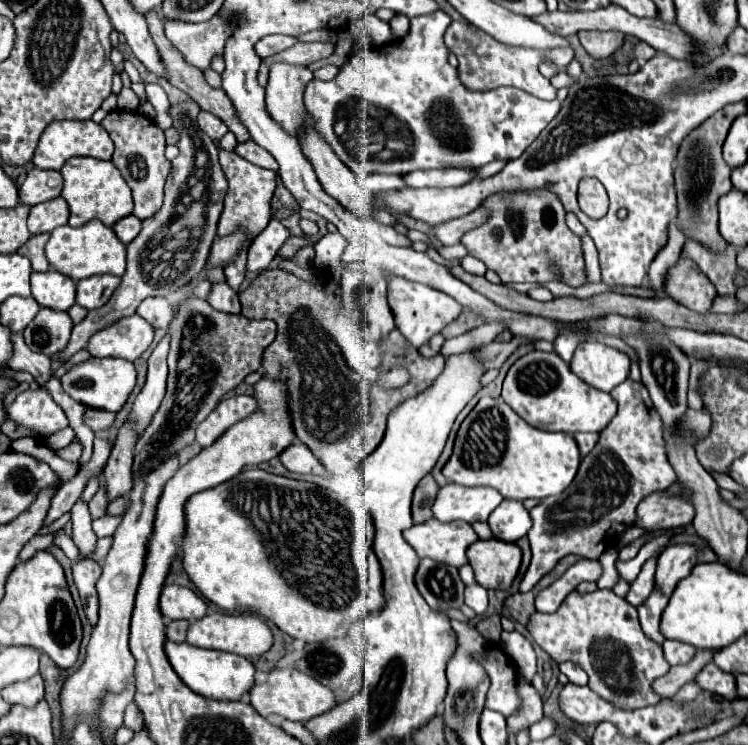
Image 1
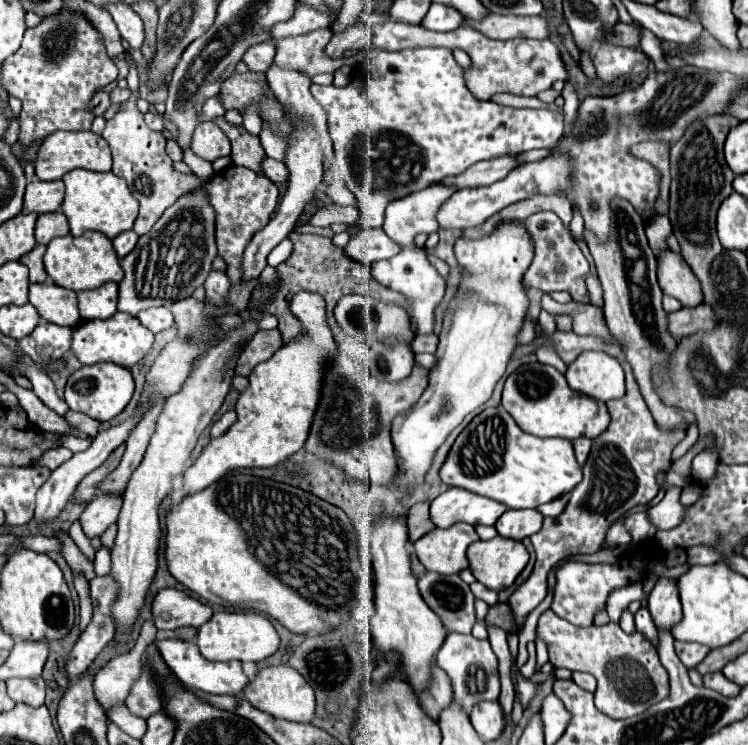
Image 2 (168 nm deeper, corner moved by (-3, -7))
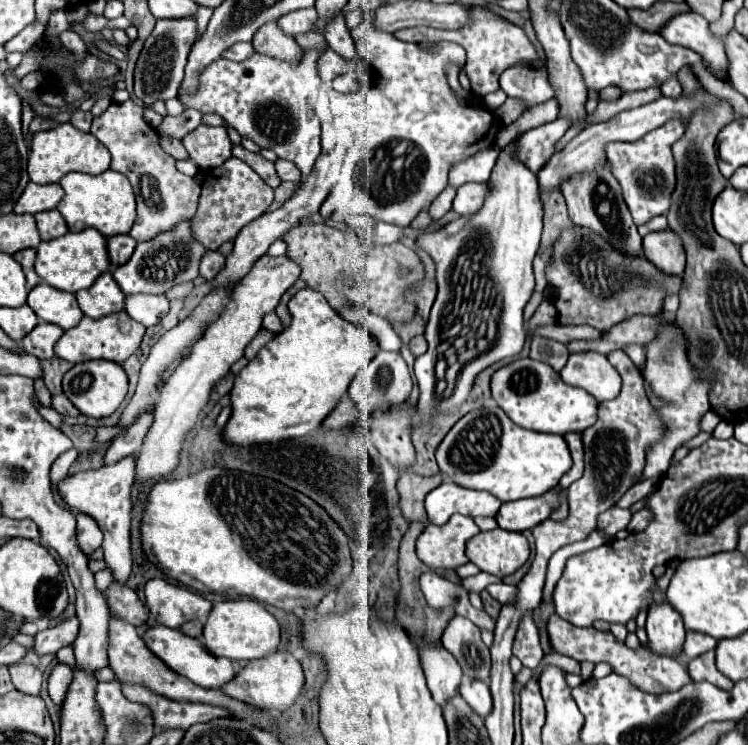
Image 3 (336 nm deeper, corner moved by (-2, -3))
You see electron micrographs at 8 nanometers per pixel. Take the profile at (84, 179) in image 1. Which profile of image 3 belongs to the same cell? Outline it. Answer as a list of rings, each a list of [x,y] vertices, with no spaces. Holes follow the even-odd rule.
[[[111,169],[101,175],[67,173],[59,183],[65,191],[65,197],[61,199],[57,209],[65,217],[69,231],[79,231],[83,227],[95,227],[105,237],[129,233],[135,221],[135,195],[131,191],[129,179],[123,173],[115,173]]]

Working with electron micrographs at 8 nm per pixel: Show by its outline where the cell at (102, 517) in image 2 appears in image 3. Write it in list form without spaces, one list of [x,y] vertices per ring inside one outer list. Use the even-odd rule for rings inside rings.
[[[77,513],[77,541],[83,553],[91,555],[103,541],[101,529],[97,527],[97,521],[93,517],[87,517],[85,513]]]

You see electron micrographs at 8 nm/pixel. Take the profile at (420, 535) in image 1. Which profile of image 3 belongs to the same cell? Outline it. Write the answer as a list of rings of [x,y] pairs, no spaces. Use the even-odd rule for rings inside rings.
[[[453,515],[445,525],[429,523],[417,537],[417,557],[431,569],[455,569],[465,565],[465,543],[479,533],[471,517]]]

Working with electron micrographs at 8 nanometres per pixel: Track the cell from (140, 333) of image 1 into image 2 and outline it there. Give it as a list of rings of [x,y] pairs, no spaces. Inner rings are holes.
[[[116,313],[104,321],[78,321],[72,329],[72,353],[78,357],[82,365],[94,365],[100,361],[110,361],[130,369],[136,365],[152,347],[154,335],[148,331],[136,317],[128,313]]]

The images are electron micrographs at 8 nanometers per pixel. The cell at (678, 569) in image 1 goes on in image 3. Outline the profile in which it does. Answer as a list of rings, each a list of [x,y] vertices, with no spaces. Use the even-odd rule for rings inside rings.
[[[667,599],[663,603],[655,603],[649,607],[645,629],[649,637],[647,647],[651,647],[653,653],[665,657],[675,657],[677,653],[681,653],[685,635],[683,617],[671,607]]]

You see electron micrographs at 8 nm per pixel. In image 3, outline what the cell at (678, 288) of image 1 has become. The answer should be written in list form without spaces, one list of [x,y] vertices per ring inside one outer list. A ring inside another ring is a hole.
[[[657,231],[643,237],[643,251],[649,263],[667,275],[683,275],[685,251],[673,231]]]

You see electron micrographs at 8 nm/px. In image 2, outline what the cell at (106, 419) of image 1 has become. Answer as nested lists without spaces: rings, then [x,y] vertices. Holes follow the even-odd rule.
[[[68,411],[66,415],[66,421],[70,423],[70,425],[74,425],[76,429],[80,429],[80,431],[84,431],[86,435],[90,435],[90,437],[96,437],[96,433],[98,433],[98,421],[96,419],[92,419],[92,417],[88,417],[88,415],[84,415],[84,413],[76,413],[76,411]]]

